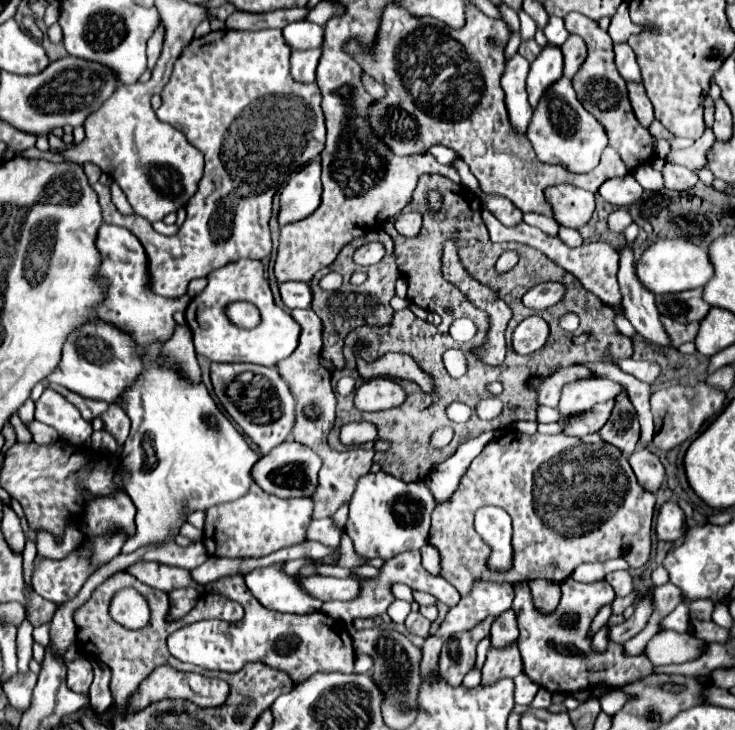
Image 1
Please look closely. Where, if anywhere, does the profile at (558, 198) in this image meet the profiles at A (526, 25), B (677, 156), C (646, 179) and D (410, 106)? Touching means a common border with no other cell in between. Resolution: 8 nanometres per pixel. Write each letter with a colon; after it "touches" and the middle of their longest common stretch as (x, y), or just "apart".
A: apart
B: apart
C: apart
D: touches (560, 184)

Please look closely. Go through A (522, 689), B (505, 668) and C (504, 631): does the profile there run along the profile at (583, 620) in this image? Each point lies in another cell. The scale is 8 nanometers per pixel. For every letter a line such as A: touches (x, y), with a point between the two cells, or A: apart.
A: touches (530, 679)
B: touches (520, 656)
C: touches (516, 622)

